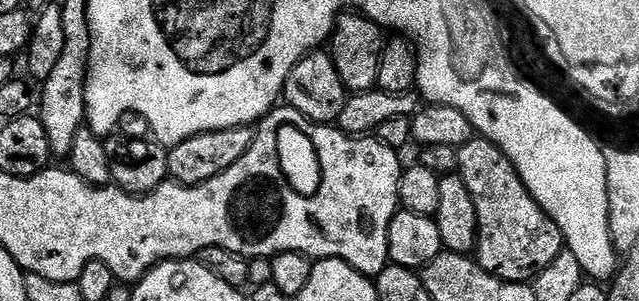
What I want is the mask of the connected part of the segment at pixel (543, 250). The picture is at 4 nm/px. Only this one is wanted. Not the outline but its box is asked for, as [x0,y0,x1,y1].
[456,139,565,283]

